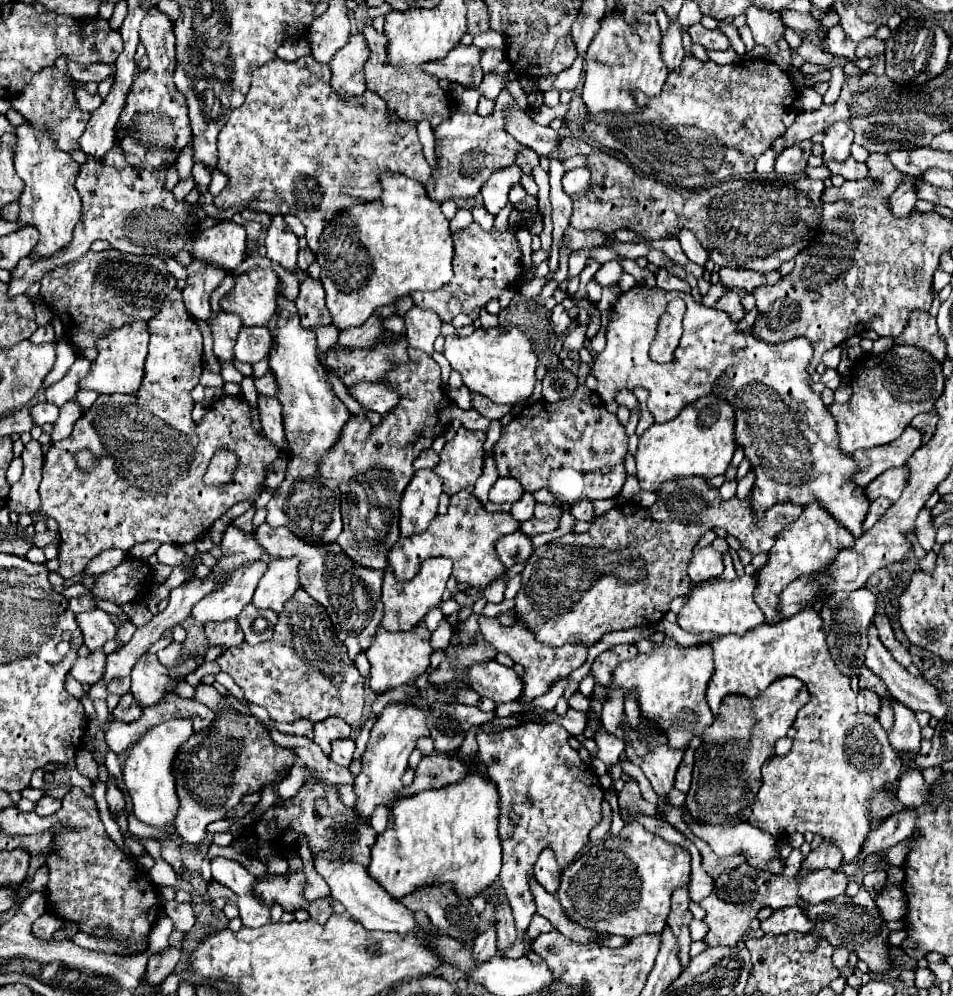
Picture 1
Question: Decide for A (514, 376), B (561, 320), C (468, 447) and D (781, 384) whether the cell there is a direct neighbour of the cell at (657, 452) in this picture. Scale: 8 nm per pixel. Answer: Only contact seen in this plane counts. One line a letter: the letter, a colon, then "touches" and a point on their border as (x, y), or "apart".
A: apart
B: apart
C: apart
D: touches (700, 397)

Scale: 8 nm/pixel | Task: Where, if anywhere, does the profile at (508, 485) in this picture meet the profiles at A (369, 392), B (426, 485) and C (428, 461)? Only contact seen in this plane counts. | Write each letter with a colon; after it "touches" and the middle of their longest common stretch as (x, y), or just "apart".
A: apart
B: apart
C: apart

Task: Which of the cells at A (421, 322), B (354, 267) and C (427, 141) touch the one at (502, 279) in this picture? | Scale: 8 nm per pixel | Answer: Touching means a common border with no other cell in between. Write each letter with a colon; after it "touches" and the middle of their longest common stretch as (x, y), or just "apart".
A: touches (437, 314)
B: touches (452, 263)
C: apart

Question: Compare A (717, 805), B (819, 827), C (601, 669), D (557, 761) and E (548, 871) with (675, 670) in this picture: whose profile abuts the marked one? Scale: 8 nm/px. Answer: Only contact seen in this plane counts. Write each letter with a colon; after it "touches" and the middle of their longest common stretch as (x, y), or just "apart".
A: touches (707, 726)
B: touches (709, 680)
C: touches (614, 669)
D: apart
E: apart

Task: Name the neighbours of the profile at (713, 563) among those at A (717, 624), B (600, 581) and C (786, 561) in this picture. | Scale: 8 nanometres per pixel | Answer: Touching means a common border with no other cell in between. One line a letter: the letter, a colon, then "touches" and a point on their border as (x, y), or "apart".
A: touches (705, 580)
B: touches (687, 565)
C: apart

